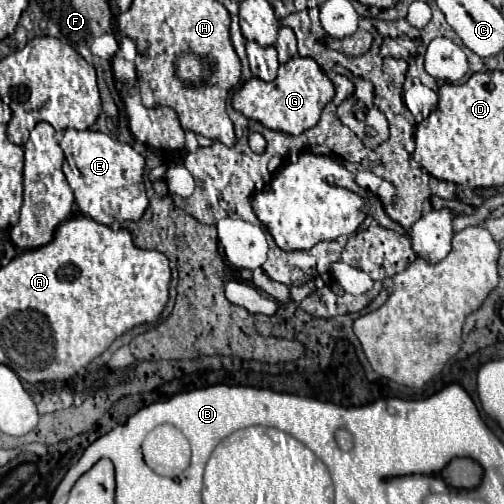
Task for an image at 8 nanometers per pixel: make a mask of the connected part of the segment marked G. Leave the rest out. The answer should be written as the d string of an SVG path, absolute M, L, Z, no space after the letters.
M294 56L278 68L274 82L264 82L260 78L250 78L232 96L232 108L242 112L246 118L262 122L266 128L298 136L304 130L318 124L324 106L334 98L334 84L322 72L322 68L312 58Z

